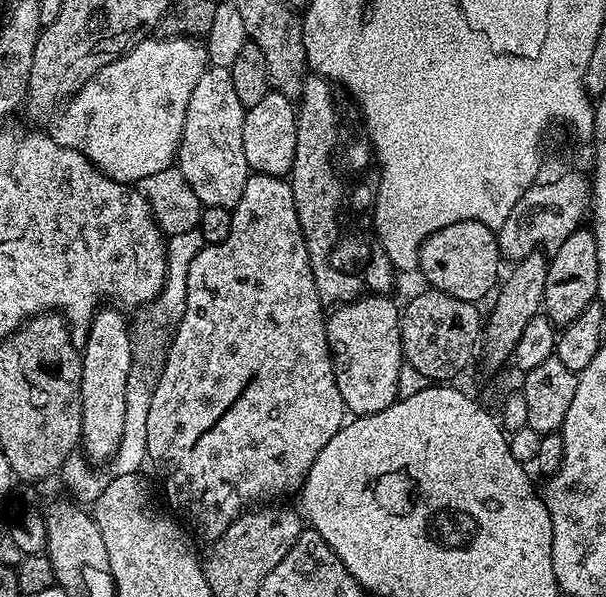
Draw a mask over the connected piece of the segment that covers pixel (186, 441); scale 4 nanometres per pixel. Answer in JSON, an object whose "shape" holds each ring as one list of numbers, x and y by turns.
{"shape":[[250,172,247,187,243,187,243,199,239,199,231,212,231,235,227,235,223,243,206,245,199,251,199,255,195,255,195,259,191,259,191,271,187,271,185,310,180,321,176,322,177,334,174,335,173,342,171,337,164,350,165,366,157,377,157,385,155,381,152,386,147,407,147,457,150,462,157,464,158,471,165,476,165,497,170,505,168,508,190,530,193,528,199,536,205,537,206,542,223,535,223,531,231,527,234,519,262,498,277,499,280,498,277,497,280,493,293,488,296,490,304,485,305,477,315,463,319,451,323,451,323,447,331,443,331,435,335,435,347,421,343,395,339,395,339,383,335,383,333,357,329,353,329,340,325,330,327,313,312,277,307,245,304,243,303,231,300,230,299,214,295,211,295,198,290,182,283,177]]}

